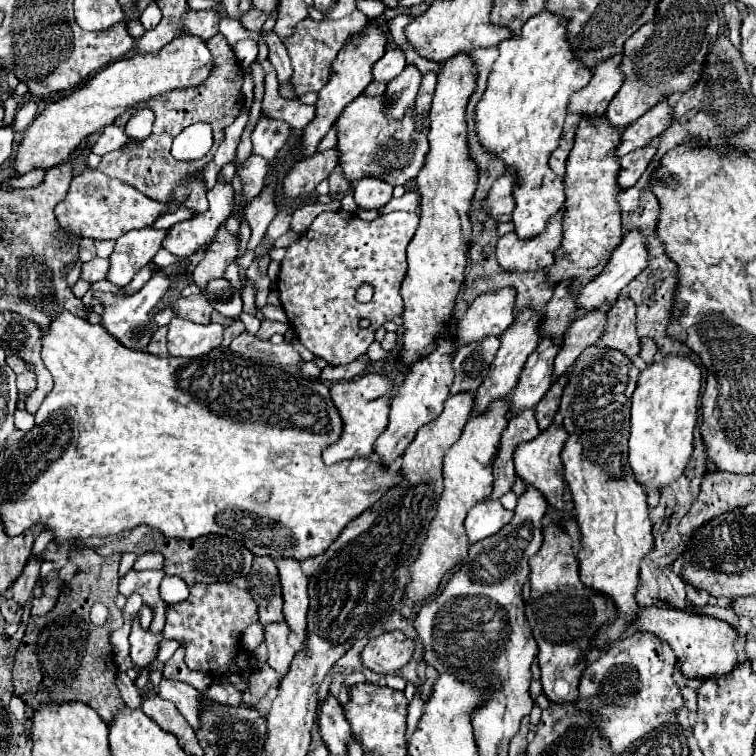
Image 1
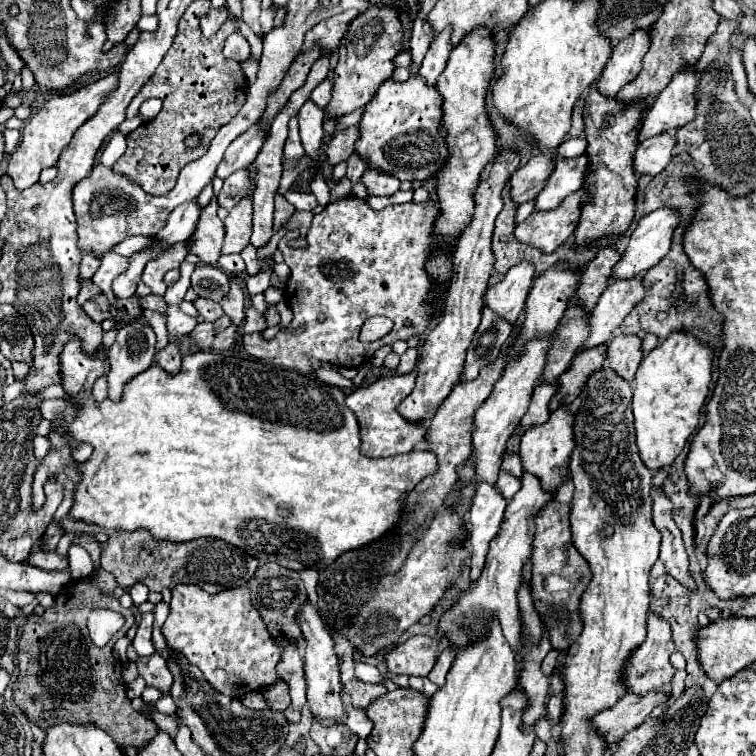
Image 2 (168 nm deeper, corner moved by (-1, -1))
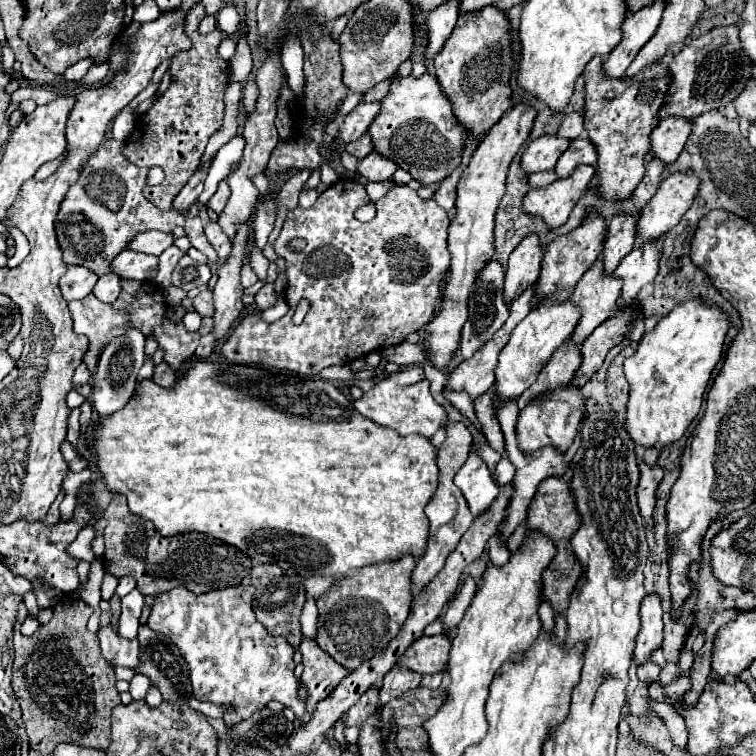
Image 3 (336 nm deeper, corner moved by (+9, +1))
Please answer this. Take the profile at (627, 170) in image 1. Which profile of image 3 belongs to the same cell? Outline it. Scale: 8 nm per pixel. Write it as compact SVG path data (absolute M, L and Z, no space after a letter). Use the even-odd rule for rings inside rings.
M668 117L658 123L658 127L650 135L650 153L660 159L664 165L670 165L678 159L692 127L688 119Z

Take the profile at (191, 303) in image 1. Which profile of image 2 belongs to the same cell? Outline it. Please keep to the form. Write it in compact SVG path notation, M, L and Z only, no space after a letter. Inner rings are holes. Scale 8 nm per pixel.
M196 299L194 305L196 305L202 321L216 321L218 317L224 315L220 303L214 303L214 301L210 301L210 299Z

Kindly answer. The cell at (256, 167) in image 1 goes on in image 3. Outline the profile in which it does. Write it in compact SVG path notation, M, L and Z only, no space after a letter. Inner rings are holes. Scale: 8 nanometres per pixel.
M220 181L220 185L218 185L216 193L214 193L214 195L212 195L212 199L208 201L208 209L212 209L212 211L220 213L220 211L224 209L224 205L226 205L228 197L230 197L230 187L228 187L228 183L226 183L226 181Z

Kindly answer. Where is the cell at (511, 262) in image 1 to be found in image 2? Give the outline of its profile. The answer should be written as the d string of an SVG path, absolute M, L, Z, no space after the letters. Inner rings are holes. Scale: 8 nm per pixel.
M582 187L550 211L532 211L528 219L516 225L516 239L542 249L544 253L556 251L564 241L572 237L580 221L582 203L586 203L586 199L588 191Z

